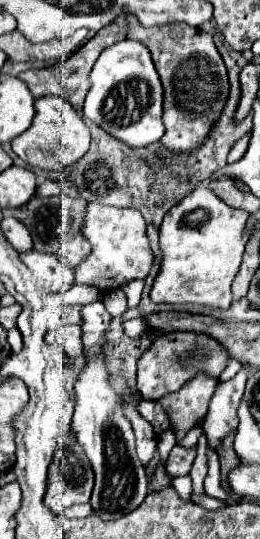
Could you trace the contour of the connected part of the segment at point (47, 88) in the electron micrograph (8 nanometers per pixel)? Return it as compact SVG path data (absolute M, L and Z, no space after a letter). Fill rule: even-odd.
M124 16L116 18L114 24L108 24L106 28L102 28L92 40L88 40L76 54L72 54L64 64L54 64L50 68L42 68L42 70L28 70L28 72L22 72L18 78L28 86L28 90L34 94L34 98L40 98L40 96L48 96L48 94L54 94L54 96L60 96L64 100L68 100L76 110L82 108L84 104L84 98L88 94L88 88L90 88L90 80L88 80L88 74L96 62L96 58L100 56L100 52L120 40L124 40L128 34L128 20Z

